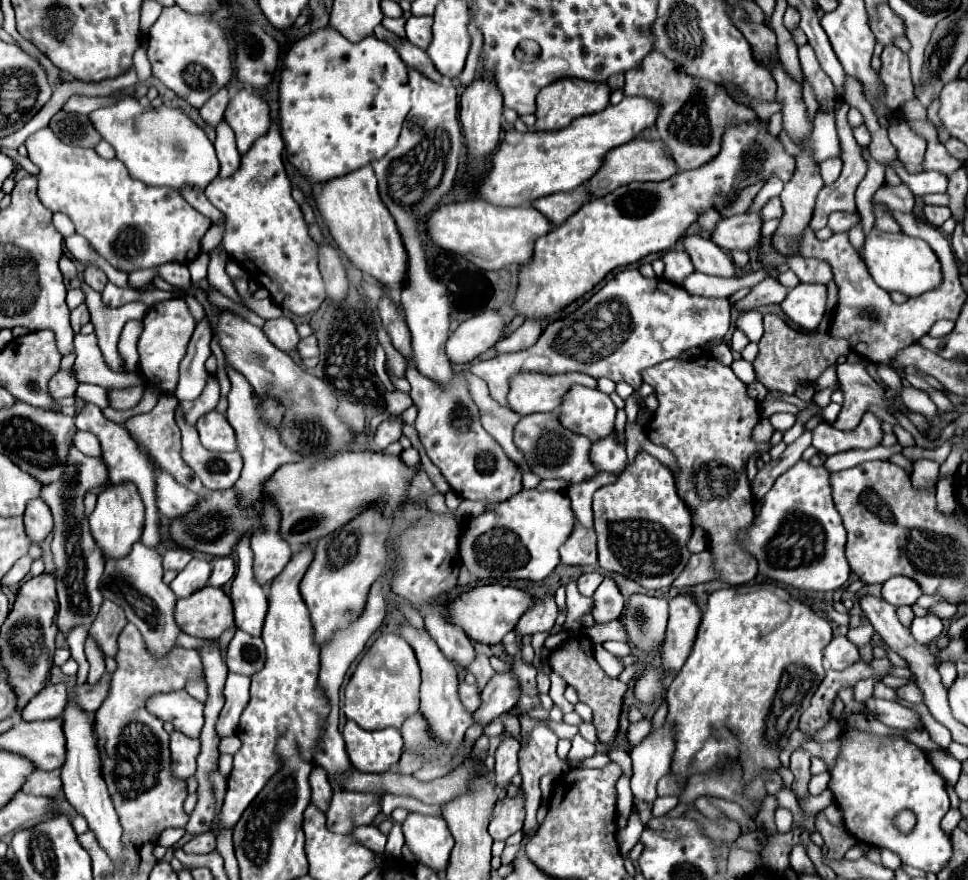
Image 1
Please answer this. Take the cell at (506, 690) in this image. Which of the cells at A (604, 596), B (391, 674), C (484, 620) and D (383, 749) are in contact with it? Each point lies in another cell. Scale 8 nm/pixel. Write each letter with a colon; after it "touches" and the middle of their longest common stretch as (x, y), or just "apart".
A: apart
B: apart
C: apart
D: apart

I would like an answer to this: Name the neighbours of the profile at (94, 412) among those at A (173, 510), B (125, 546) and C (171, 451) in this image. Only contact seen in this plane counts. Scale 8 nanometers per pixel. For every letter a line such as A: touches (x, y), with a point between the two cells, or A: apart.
A: touches (155, 489)
B: touches (137, 495)
C: touches (137, 442)

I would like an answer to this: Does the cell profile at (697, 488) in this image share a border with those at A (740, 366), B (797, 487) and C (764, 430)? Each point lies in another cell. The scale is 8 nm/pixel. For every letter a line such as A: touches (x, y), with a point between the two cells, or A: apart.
A: touches (738, 376)
B: touches (746, 548)
C: touches (752, 432)

